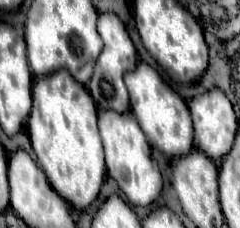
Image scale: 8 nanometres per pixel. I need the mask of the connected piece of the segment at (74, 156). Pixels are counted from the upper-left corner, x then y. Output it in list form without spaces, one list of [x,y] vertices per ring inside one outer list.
[[[59,69],[47,77],[39,77],[33,85],[33,109],[29,115],[27,131],[39,161],[51,187],[69,201],[75,209],[87,209],[99,195],[105,181],[103,143],[97,129],[97,107],[93,97],[79,81]]]

